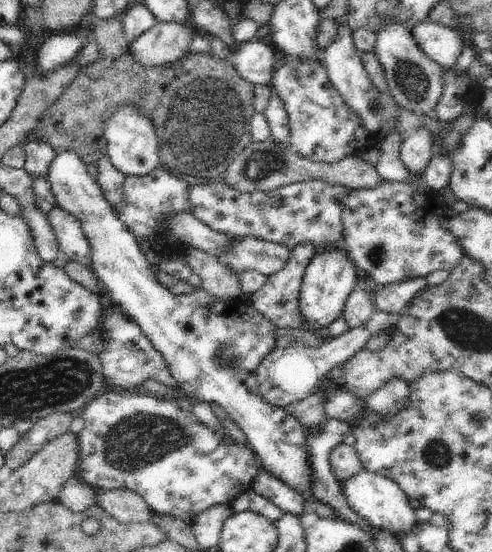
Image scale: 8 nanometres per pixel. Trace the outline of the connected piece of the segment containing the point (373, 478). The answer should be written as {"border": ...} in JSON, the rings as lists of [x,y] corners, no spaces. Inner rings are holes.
{"border":[[[360,470],[346,482],[340,482],[340,490],[346,498],[346,504],[358,516],[378,529],[388,530],[392,534],[402,534],[402,532],[416,528],[416,524],[420,524],[420,520],[416,520],[415,510],[412,508],[410,500],[402,492],[400,486],[382,474]]]}

